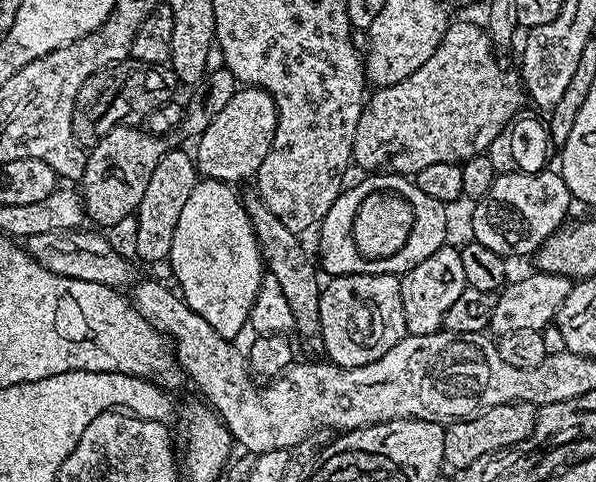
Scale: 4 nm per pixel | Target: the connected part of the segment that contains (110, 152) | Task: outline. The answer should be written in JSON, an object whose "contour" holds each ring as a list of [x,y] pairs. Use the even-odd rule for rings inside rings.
{"contour":[[[219,66],[218,68],[217,70],[212,69],[208,73],[206,80],[202,83],[202,86],[194,91],[198,92],[192,96],[189,104],[186,103],[182,111],[179,126],[169,132],[160,134],[152,133],[139,126],[121,125],[112,128],[105,136],[92,145],[93,150],[91,148],[90,152],[86,155],[84,174],[79,181],[82,199],[86,206],[86,215],[91,222],[93,220],[99,224],[97,225],[98,227],[106,228],[115,225],[122,218],[134,215],[139,202],[143,200],[144,191],[147,190],[151,174],[155,172],[155,167],[158,166],[159,159],[162,158],[163,154],[180,149],[184,145],[182,143],[187,140],[191,142],[197,139],[203,131],[207,130],[207,126],[214,120],[215,115],[219,114],[220,110],[227,106],[227,103],[230,102],[237,92],[239,85],[229,68],[224,66]]]}

